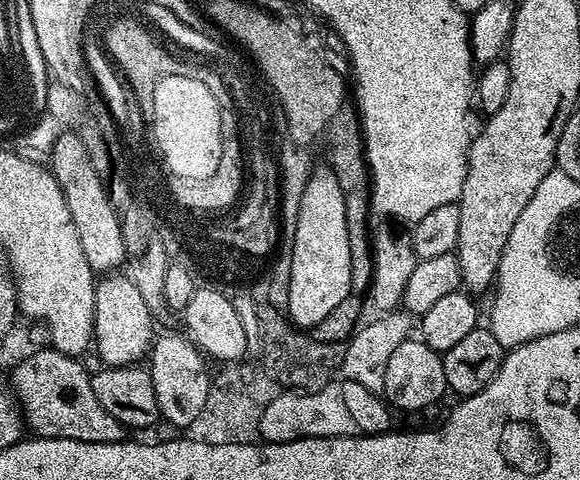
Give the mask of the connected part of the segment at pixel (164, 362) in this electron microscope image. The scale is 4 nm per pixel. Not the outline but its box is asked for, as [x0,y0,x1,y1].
[148,333,212,431]

